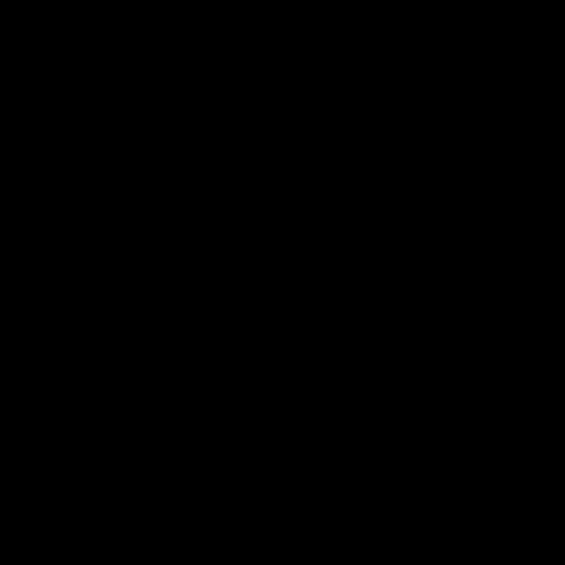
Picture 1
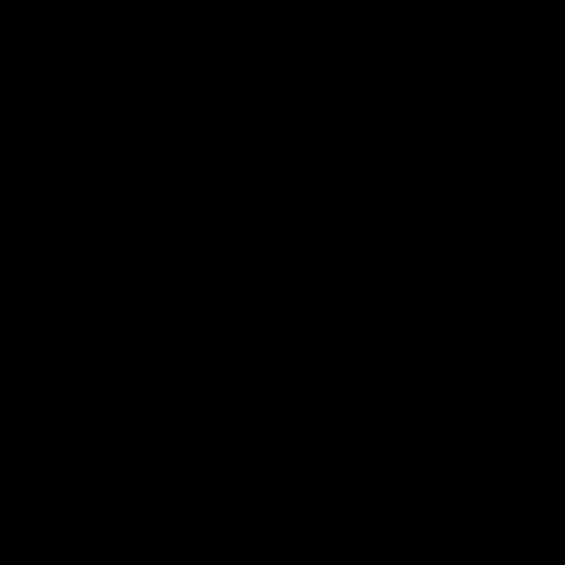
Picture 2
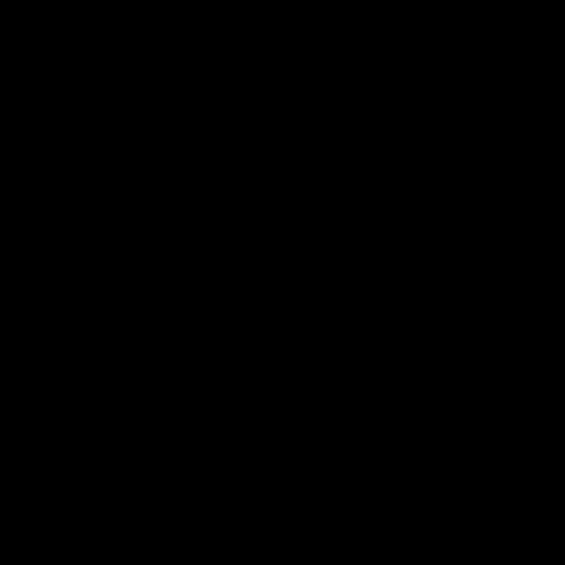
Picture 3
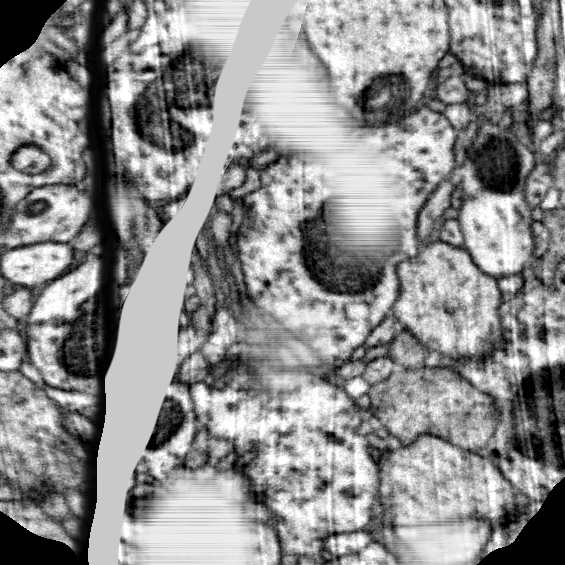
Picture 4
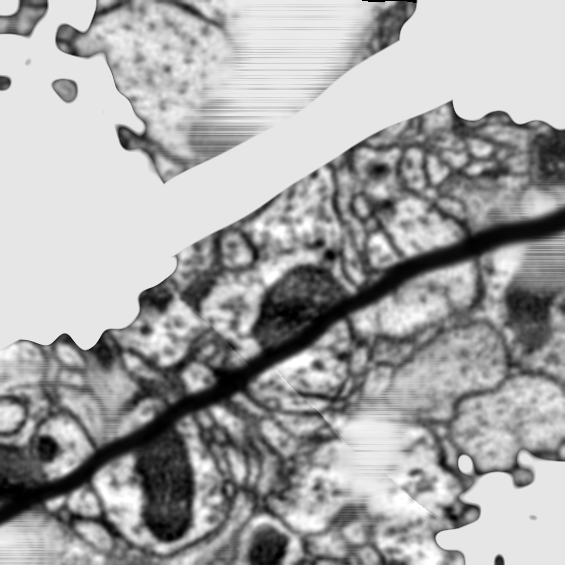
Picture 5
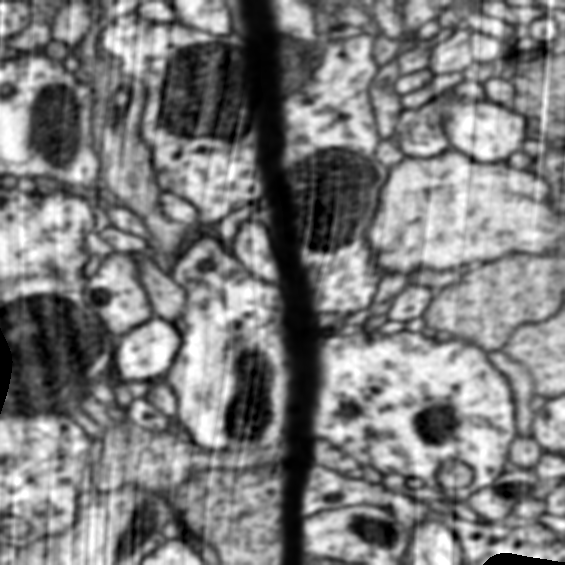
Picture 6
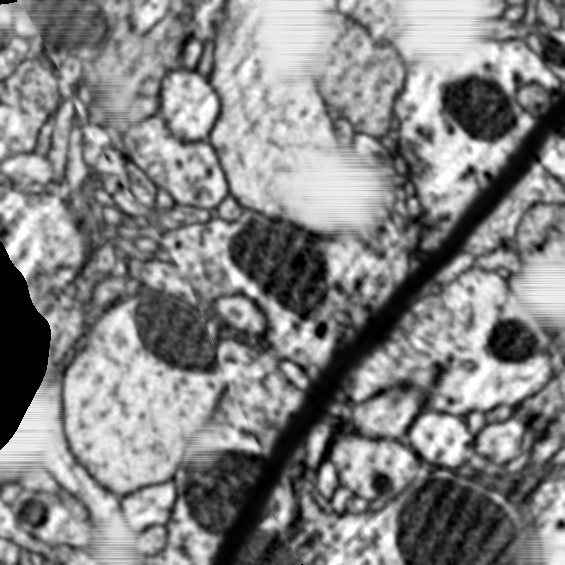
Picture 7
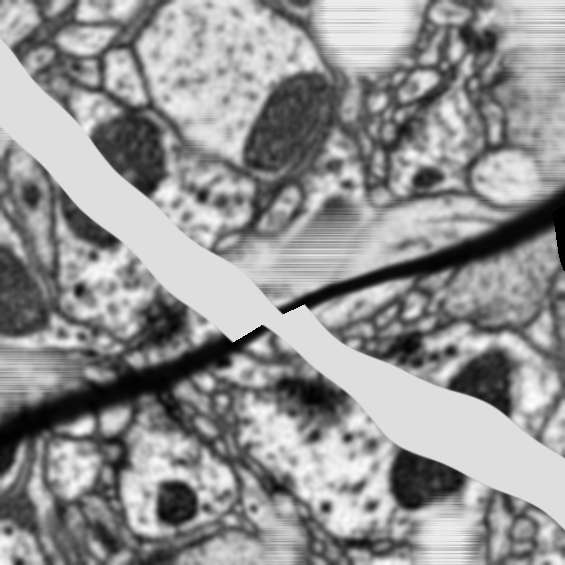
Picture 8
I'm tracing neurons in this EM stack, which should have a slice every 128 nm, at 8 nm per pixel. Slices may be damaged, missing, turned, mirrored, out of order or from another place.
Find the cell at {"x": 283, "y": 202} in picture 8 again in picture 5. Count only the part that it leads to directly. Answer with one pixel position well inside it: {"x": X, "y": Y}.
{"x": 235, "y": 252}

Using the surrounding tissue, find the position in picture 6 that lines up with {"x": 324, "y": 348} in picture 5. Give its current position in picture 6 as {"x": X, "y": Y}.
{"x": 356, "y": 262}

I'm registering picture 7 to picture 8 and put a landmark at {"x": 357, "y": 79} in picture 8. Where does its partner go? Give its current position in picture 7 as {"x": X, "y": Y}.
{"x": 129, "y": 261}

